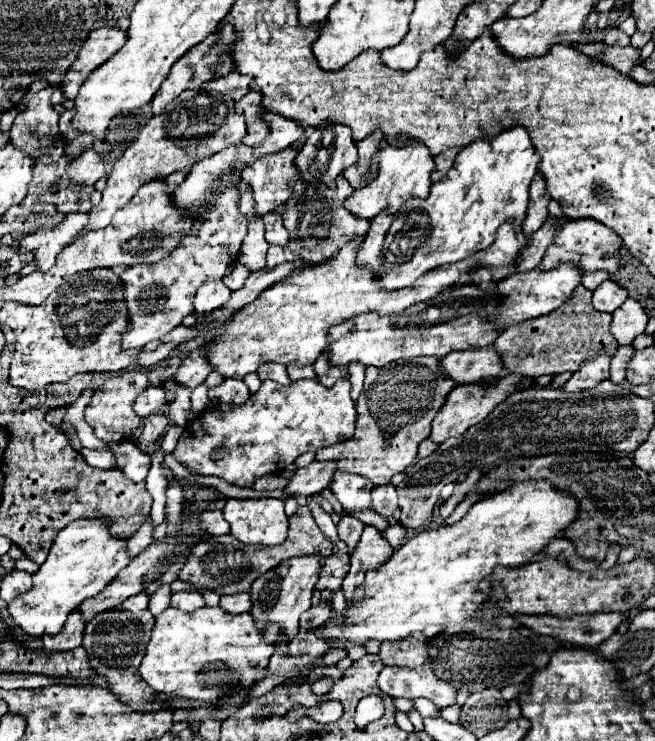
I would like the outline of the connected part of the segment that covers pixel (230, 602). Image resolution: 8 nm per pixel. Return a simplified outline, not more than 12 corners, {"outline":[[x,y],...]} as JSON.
{"outline":[[249,593],[223,595],[219,607],[227,613],[247,613]]}

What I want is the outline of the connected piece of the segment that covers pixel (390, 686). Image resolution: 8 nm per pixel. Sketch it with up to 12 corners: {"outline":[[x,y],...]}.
{"outline":[[431,665],[385,667],[379,687],[389,697],[425,697],[445,709],[457,689]]}

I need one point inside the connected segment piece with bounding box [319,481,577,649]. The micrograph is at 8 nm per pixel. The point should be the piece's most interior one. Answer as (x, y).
(432, 580)

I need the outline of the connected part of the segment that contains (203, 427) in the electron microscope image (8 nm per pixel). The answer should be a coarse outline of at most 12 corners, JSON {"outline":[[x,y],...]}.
{"outline":[[349,379],[213,405],[173,455],[237,487],[355,433]]}

